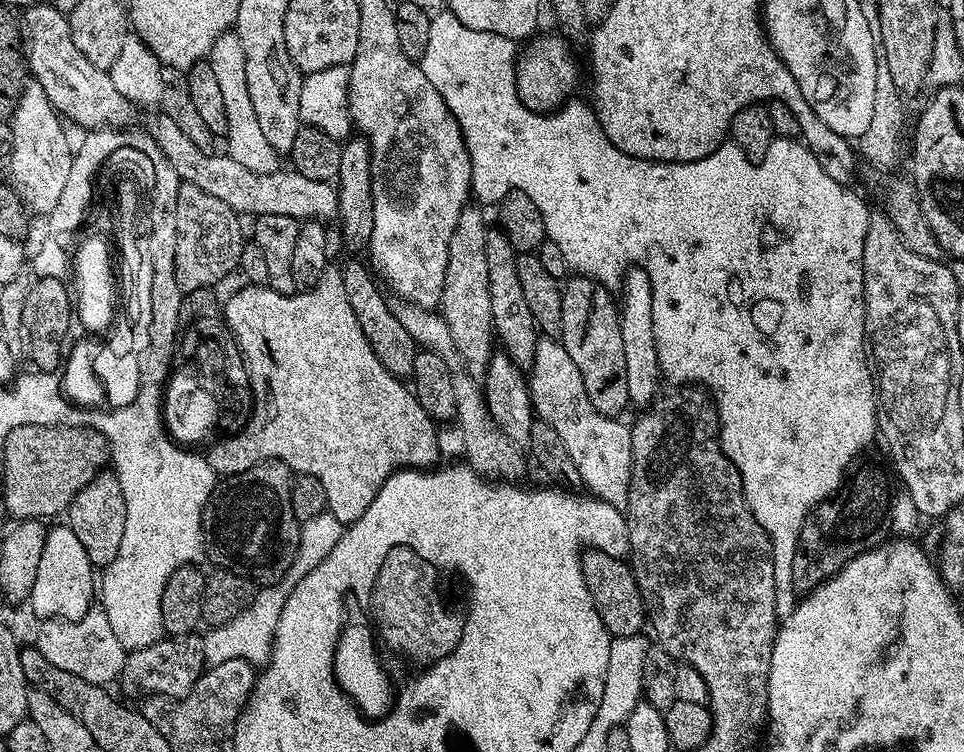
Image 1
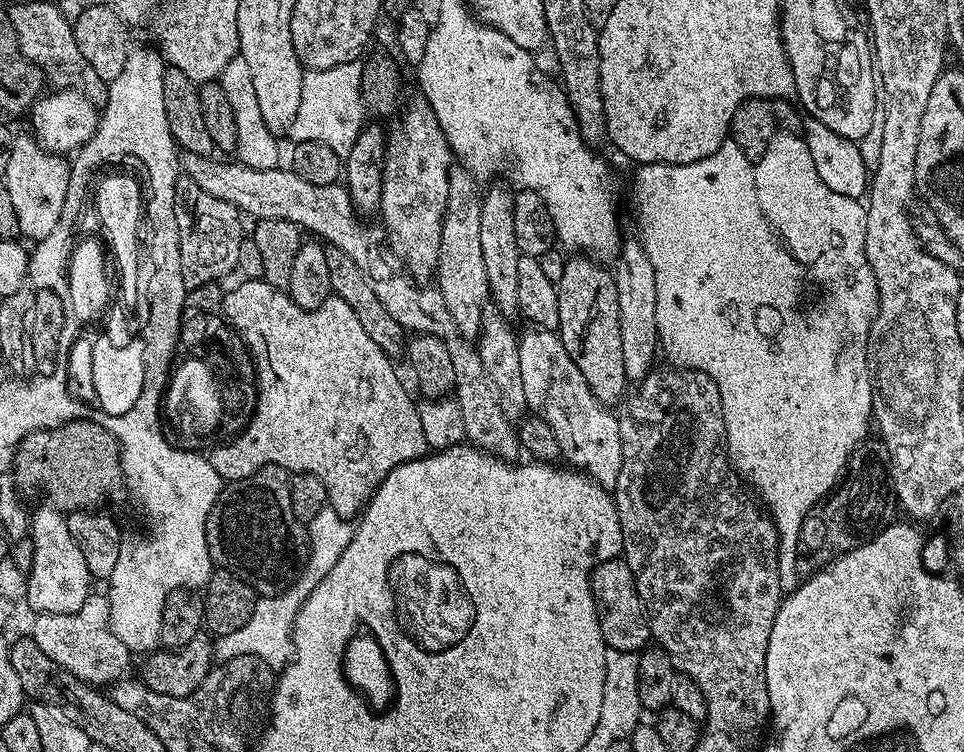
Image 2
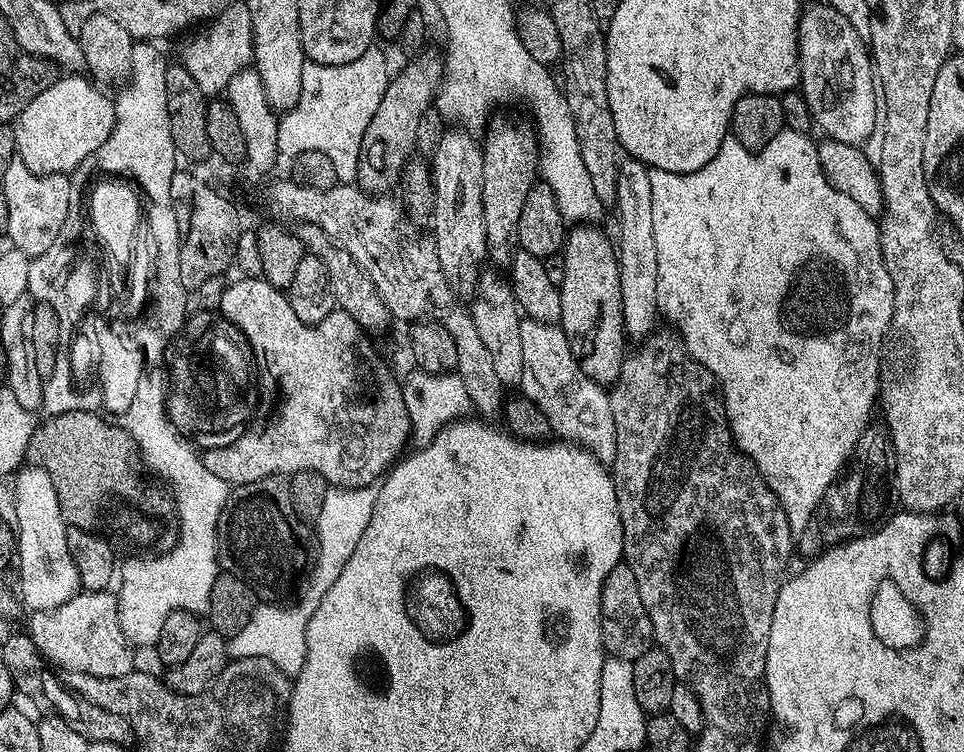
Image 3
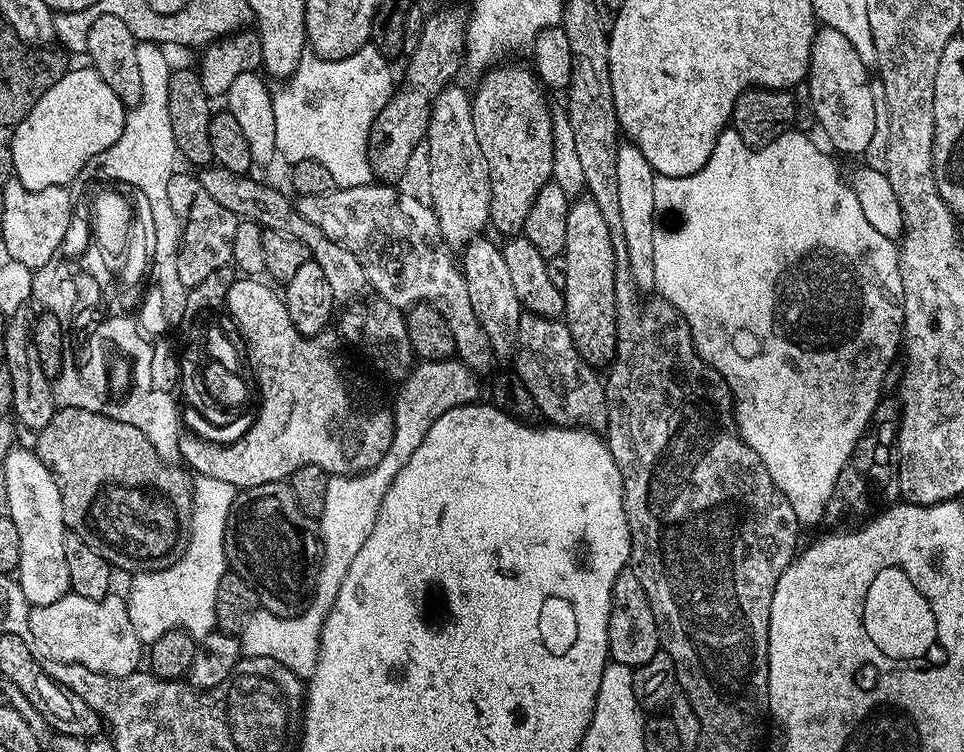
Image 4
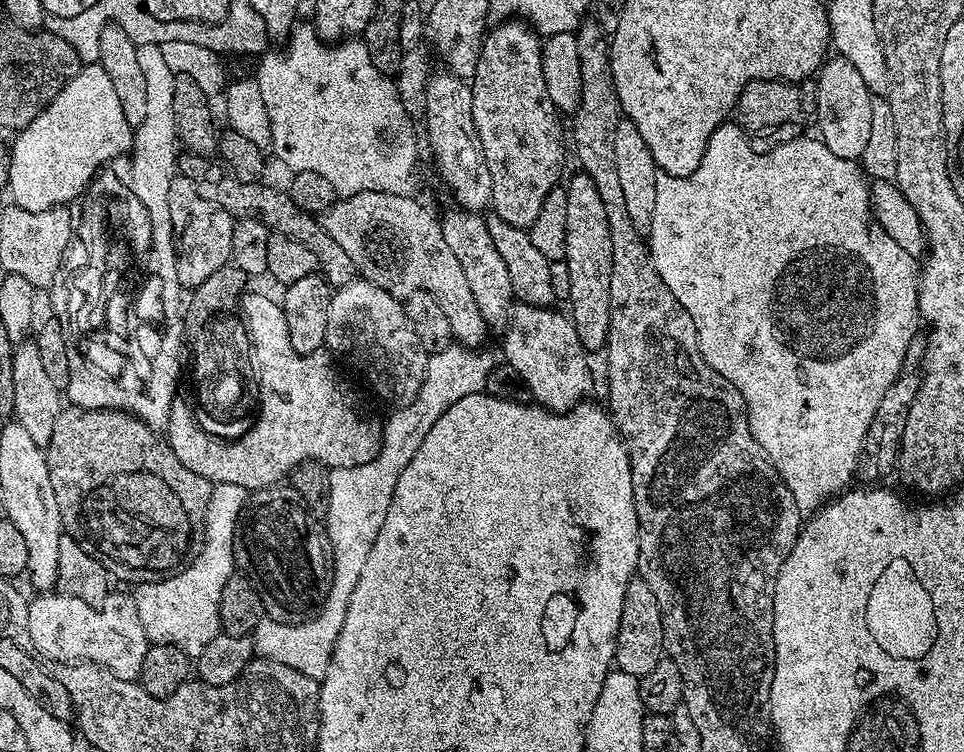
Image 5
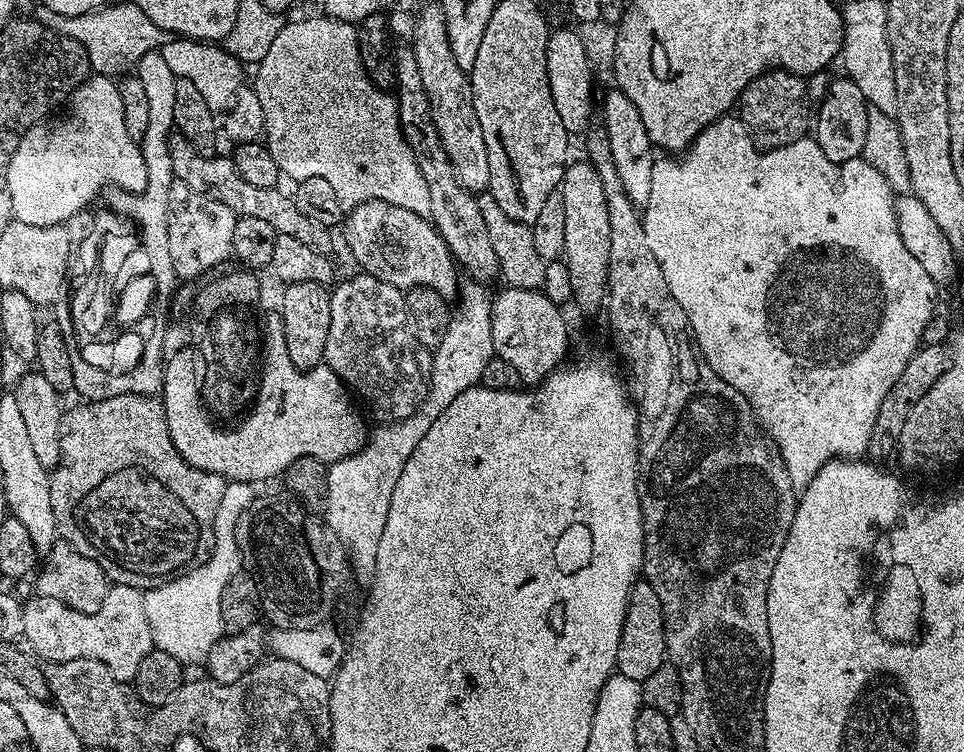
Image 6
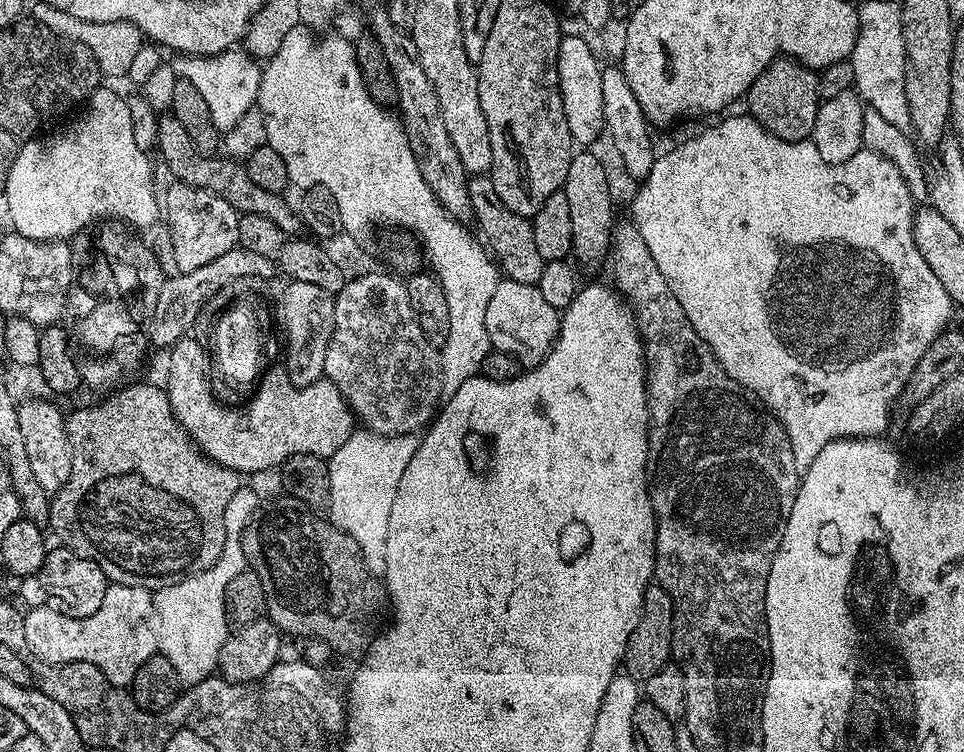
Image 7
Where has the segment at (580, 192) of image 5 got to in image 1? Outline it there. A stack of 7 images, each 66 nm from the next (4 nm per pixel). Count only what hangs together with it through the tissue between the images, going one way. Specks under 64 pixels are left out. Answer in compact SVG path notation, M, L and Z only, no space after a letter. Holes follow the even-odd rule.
M573 275L562 288L562 326L558 339L574 366L578 366L578 374L582 374L590 406L603 416L623 417L623 412L630 408L630 389L626 386L620 309L613 293L596 280Z

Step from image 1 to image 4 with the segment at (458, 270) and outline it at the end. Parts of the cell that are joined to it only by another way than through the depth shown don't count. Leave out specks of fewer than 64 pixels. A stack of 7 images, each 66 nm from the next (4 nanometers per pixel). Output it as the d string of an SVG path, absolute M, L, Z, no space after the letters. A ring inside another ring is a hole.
M447 86L442 89L441 93L434 98L432 102L431 112L429 114L428 133L426 137L426 147L428 146L428 188L432 191L432 197L430 197L430 203L434 211L436 211L436 217L438 218L438 226L442 230L442 238L448 244L448 247L453 250L463 249L464 245L469 240L473 239L486 225L489 223L488 215L490 214L490 170L486 166L486 158L482 158L482 146L478 146L478 134L474 134L474 118L472 117L472 97L466 91L463 92L460 88L454 88L455 86Z

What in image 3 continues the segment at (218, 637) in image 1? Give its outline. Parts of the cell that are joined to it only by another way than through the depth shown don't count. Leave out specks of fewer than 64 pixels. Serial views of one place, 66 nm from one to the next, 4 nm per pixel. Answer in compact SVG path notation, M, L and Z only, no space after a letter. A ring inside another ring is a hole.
M372 486L329 487L326 498L322 498L322 514L318 514L314 525L316 555L311 573L299 593L300 601L297 604L257 603L256 609L250 614L250 622L246 622L246 626L242 626L242 630L238 630L228 640L228 655L232 660L266 658L290 678L299 674L306 662L308 619L314 614L314 610L318 610L326 590L330 590L330 586L334 586L334 582L338 580L338 574L342 574L342 566L350 562L350 554L354 554L354 546L358 546L362 534L366 534L366 526L370 526L370 518L374 514L376 493L377 489Z

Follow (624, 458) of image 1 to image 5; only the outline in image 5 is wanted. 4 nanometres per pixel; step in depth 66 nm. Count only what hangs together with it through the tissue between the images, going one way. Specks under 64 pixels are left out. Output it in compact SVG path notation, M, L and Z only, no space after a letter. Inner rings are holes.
M517 303L502 333L503 359L522 374L522 382L535 403L549 412L563 414L591 397L588 395L592 392L592 368L588 365L589 353L578 338L578 330L574 330L565 313L563 316L556 311L555 307L539 308Z

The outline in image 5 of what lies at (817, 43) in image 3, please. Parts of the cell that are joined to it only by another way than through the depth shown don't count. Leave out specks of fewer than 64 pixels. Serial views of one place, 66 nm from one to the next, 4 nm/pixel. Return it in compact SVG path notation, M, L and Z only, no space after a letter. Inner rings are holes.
M839 58L825 59L815 81L814 119L820 127L819 139L824 141L830 154L838 154L838 158L859 161L862 150L866 150L866 141L870 138L870 106L874 93L868 89L866 82L862 82L854 66Z

